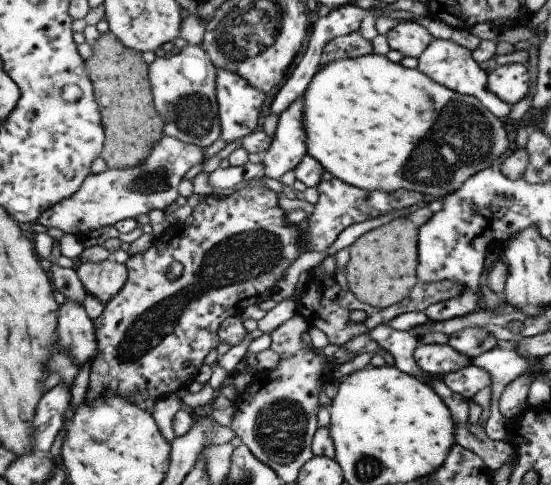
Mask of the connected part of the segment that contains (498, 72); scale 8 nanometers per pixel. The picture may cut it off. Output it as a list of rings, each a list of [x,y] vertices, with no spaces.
[[[522,63],[500,66],[490,72],[489,86],[504,101],[516,105],[528,93],[530,87],[528,67]]]

